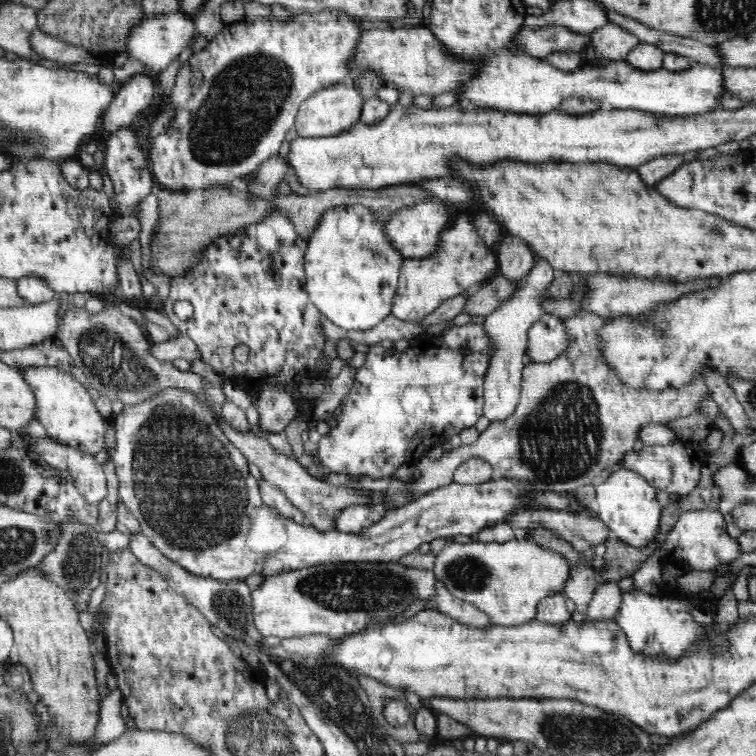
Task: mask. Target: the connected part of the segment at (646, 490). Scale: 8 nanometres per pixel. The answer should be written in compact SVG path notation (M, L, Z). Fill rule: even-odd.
M622 464L613 466L606 480L596 487L596 500L598 517L620 542L630 546L648 546L656 538L662 507L658 503L655 489L637 472Z

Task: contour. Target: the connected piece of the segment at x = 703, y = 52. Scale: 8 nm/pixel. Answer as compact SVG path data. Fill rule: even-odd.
M600 2L600 4L607 13L608 22L630 31L639 38L640 42L656 45L664 53L674 52L680 56L688 57L691 62L695 61L710 68L721 69L723 67L722 59L718 58L718 50L715 50L715 45L709 45L693 38L682 38L681 36L670 35L661 30L648 28L637 20L608 10L608 7L604 3Z

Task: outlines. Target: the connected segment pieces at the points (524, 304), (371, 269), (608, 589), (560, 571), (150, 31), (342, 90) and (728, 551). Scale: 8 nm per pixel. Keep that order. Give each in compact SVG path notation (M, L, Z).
M532 250L532 255L534 268L515 281L514 296L485 316L482 323L482 330L486 331L486 338L490 341L490 362L483 382L483 415L489 421L506 421L518 406L529 328L544 314L541 302L557 273L551 264L537 256L537 252Z
M334 207L326 210L307 240L305 277L310 302L322 317L347 331L374 328L391 314L404 258L390 246L383 226L368 207Z
M606 581L598 584L594 596L586 608L587 620L614 619L616 612L620 610L623 594L617 582Z
M519 536L503 543L474 542L468 539L446 542L436 555L433 571L436 580L442 583L450 594L485 612L494 625L518 626L535 618L536 606L540 600L552 594L563 594L562 588L566 584L566 578L570 576L570 567L558 552L547 551L546 548Z
M156 14L154 18L145 17L129 32L128 39L125 40L125 46L127 46L125 52L128 57L145 64L148 70L158 73L178 58L180 52L186 48L192 32L194 32L194 22L184 14Z
M346 83L331 85L317 90L302 102L295 118L295 130L306 138L329 137L348 131L361 120L364 98L358 89Z
M702 509L682 513L667 534L658 554L669 554L680 559L694 571L710 571L724 562L731 563L744 554L744 551L737 538L732 538L727 533L726 525L724 514L718 510Z

